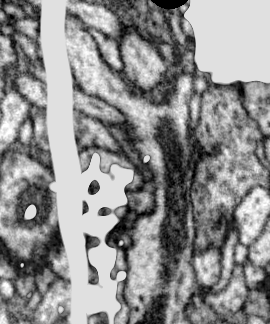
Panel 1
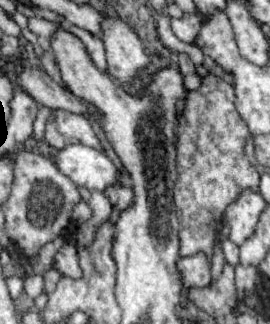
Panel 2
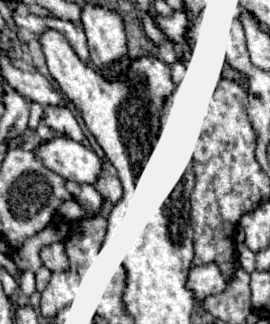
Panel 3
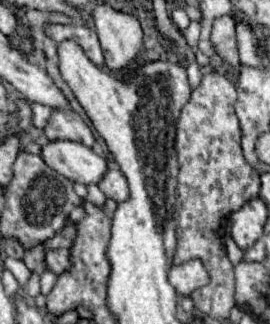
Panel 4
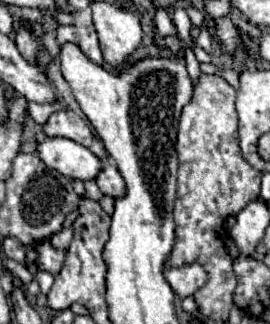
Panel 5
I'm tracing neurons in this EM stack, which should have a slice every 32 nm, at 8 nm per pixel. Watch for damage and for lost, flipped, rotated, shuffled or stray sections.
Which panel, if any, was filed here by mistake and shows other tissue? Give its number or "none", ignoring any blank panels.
none

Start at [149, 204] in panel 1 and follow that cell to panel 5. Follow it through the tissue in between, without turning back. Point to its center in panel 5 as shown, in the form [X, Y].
[111, 183]

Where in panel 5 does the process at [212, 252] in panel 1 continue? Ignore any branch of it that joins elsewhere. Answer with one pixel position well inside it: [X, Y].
[188, 280]

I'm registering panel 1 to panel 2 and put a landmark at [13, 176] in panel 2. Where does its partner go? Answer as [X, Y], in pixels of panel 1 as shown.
[0, 176]

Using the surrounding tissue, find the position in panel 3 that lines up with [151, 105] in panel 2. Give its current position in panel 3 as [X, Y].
[133, 97]

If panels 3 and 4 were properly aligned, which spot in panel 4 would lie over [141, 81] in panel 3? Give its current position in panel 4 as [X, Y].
[158, 89]

